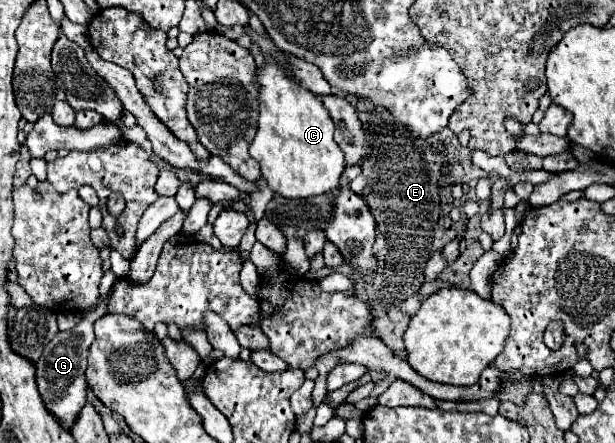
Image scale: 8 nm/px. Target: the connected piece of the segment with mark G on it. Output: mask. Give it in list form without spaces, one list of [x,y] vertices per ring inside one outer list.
[[[102,303],[100,307],[96,307],[94,311],[90,311],[90,315],[86,315],[74,329],[58,333],[48,345],[46,351],[42,353],[42,357],[36,361],[36,383],[40,389],[40,395],[48,407],[50,413],[54,413],[66,427],[72,427],[78,411],[84,407],[86,403],[86,355],[88,355],[88,347],[94,341],[94,321],[106,313],[106,303]]]

